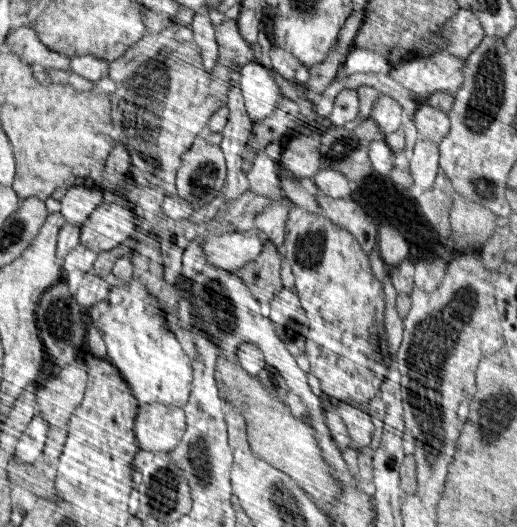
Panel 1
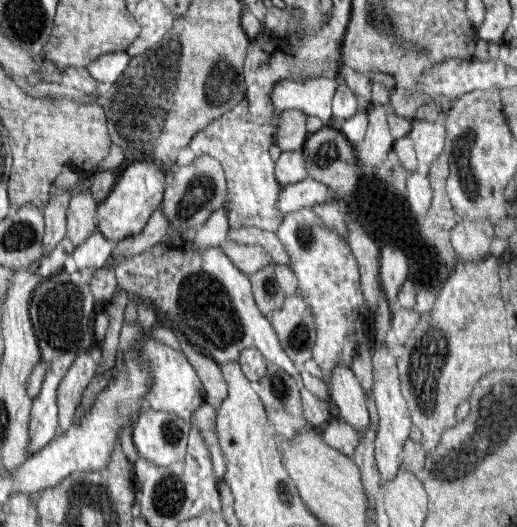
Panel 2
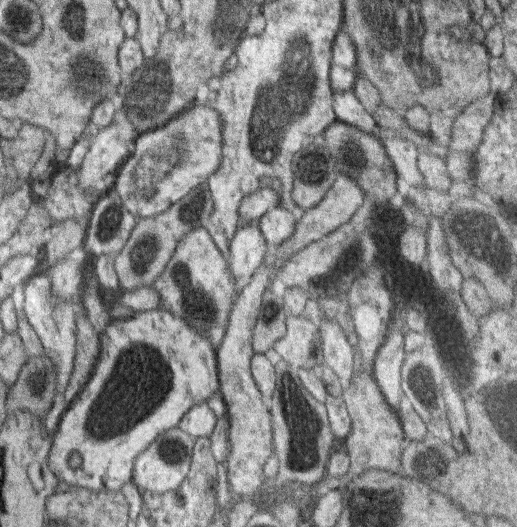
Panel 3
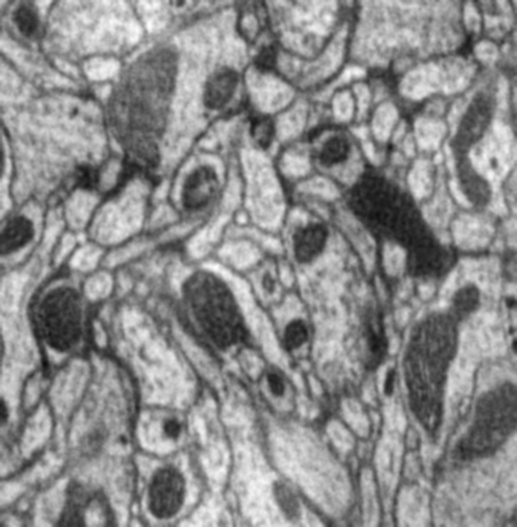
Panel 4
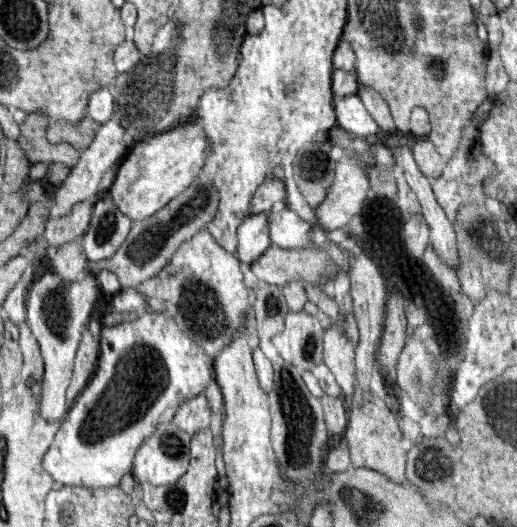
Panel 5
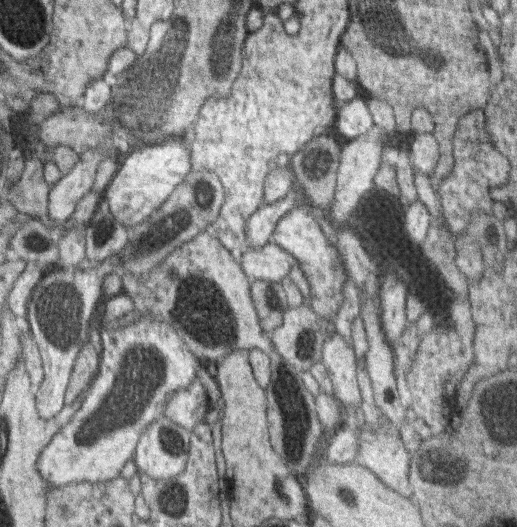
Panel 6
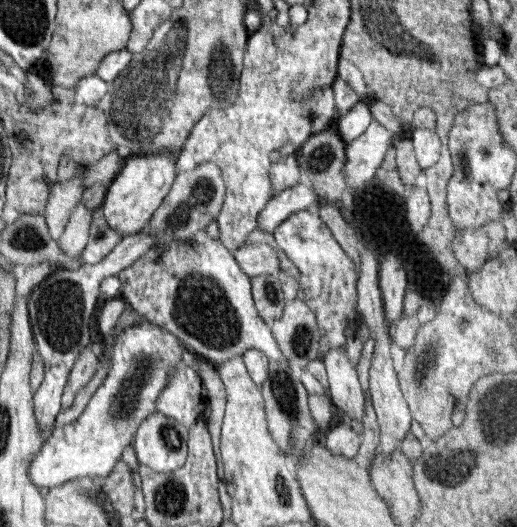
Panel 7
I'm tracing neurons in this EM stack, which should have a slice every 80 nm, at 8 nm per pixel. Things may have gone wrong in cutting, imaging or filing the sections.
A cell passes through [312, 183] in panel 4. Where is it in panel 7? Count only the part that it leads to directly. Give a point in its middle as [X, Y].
[299, 198]

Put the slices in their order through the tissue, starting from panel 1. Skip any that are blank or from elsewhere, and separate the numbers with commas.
1, 4, 2, 7, 6, 5, 3

